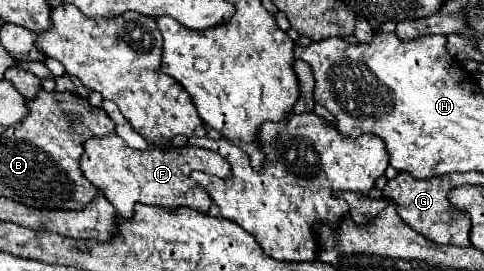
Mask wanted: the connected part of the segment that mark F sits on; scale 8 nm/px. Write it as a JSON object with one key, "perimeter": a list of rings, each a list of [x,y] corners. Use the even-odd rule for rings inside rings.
{"perimeter":[[[114,134],[102,138],[90,138],[84,144],[84,154],[80,164],[84,176],[114,204],[116,212],[124,220],[132,218],[136,204],[150,204],[150,206],[156,204],[162,208],[188,206],[188,208],[196,208],[202,214],[208,214],[206,210],[200,210],[200,204],[184,204],[186,182],[190,180],[190,172],[198,170],[198,172],[214,174],[218,178],[230,176],[230,164],[212,150],[196,148],[196,146],[172,148],[168,152],[158,148],[134,150],[120,136]]]}

